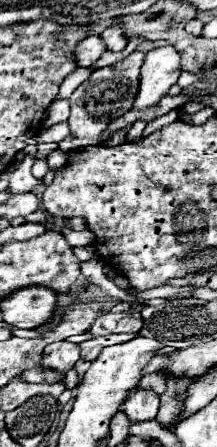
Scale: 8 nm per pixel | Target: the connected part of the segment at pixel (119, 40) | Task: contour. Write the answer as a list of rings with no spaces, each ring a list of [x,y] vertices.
[[[116,19],[112,21],[112,25],[110,25],[110,27],[106,27],[106,29],[104,29],[102,39],[104,39],[104,43],[106,43],[108,51],[122,51],[122,49],[126,47],[126,39],[122,37],[120,27],[116,27]]]

